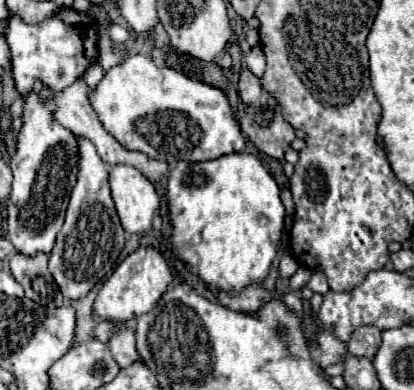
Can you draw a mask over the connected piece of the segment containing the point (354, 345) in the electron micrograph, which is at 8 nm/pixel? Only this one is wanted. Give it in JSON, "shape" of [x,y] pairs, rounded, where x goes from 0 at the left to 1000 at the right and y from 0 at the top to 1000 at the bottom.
{"shape":[[[874,833],[850,854],[841,874],[841,905],[899,921],[913,885],[918,885],[918,844],[903,833]]]}

